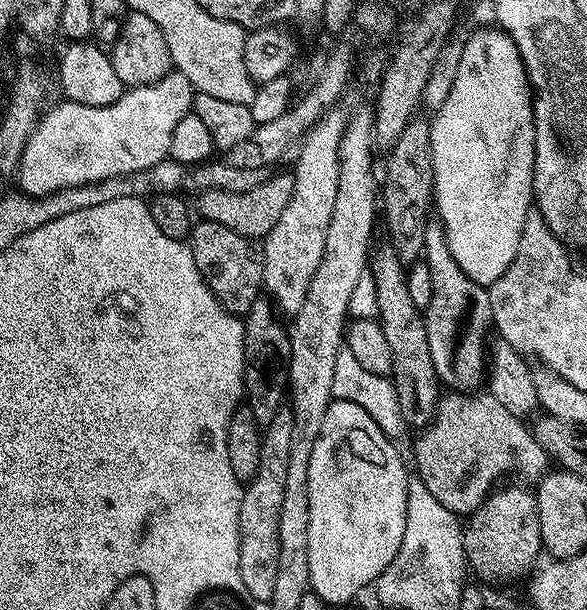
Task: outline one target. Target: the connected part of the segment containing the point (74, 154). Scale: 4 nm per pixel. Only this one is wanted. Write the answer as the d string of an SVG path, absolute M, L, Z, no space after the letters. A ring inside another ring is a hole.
M172 71L151 85L138 89L127 88L116 103L104 107L88 107L75 101L63 100L55 109L47 108L34 126L34 132L26 140L22 160L18 162L16 185L23 193L45 196L58 189L73 185L87 185L108 177L123 177L136 171L144 171L168 157L168 121L166 125L166 89L190 89L190 81L184 74Z

